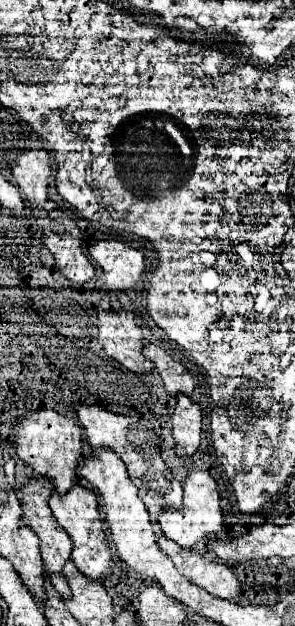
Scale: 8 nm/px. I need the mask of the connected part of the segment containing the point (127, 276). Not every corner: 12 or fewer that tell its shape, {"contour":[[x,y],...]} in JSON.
{"contour":[[97,241],[89,255],[109,291],[131,289],[143,255],[121,241]]}

